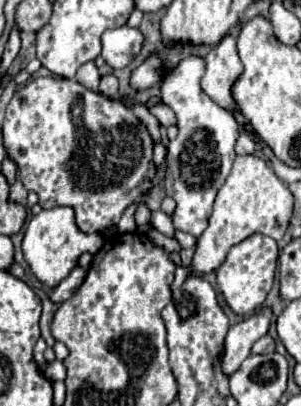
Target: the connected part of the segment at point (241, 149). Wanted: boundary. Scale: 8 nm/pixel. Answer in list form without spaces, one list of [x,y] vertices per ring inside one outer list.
[[[241,133],[237,143],[235,143],[235,153],[237,155],[249,155],[249,153],[255,153],[255,149],[257,149],[255,141],[247,133]]]

